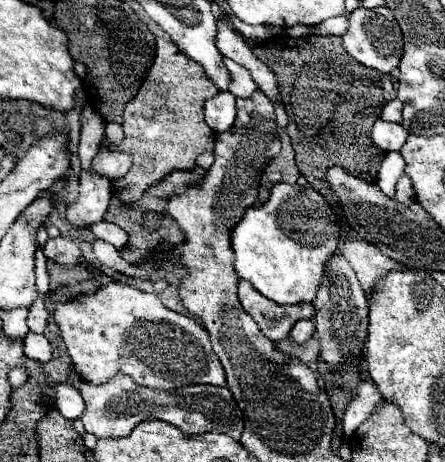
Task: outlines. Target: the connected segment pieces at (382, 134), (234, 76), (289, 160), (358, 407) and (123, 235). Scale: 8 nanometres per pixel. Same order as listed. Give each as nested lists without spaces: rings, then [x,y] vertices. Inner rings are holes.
[[[377,120],[373,124],[373,132],[371,132],[371,138],[373,142],[385,150],[385,152],[391,152],[391,150],[401,150],[401,146],[405,144],[407,140],[407,132],[401,124],[393,124],[393,122],[385,122],[385,120]]]
[[[223,58],[223,64],[225,64],[225,68],[227,68],[229,76],[231,76],[228,91],[237,98],[249,98],[253,94],[253,90],[257,88],[257,84],[253,82],[249,70],[243,68],[241,64],[229,60],[229,58]]]
[[[279,130],[281,136],[281,152],[267,164],[263,176],[261,176],[261,188],[259,188],[259,202],[265,202],[271,194],[271,188],[283,180],[289,180],[289,184],[295,184],[299,178],[299,168],[293,160],[295,152],[291,148],[291,140],[285,130]]]
[[[361,380],[357,394],[351,400],[351,404],[347,406],[345,416],[343,416],[345,436],[351,436],[357,430],[357,426],[369,416],[369,412],[373,408],[377,408],[375,404],[379,404],[379,400],[381,400],[381,394],[377,392],[377,386],[373,386],[371,380]]]
[[[101,220],[101,222],[93,224],[91,232],[93,232],[97,238],[101,238],[101,240],[105,240],[105,242],[113,244],[117,250],[125,248],[125,246],[127,246],[127,242],[129,242],[129,234],[127,234],[123,228],[119,228],[117,224],[105,222],[105,220]]]

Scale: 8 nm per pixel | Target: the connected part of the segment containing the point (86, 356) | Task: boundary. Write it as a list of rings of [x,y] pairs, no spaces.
[[[109,282],[97,294],[79,296],[73,302],[53,304],[49,298],[45,302],[61,328],[75,370],[89,384],[105,384],[117,372],[125,372],[141,386],[165,390],[185,384],[225,386],[225,372],[211,350],[209,332],[193,318],[165,308],[155,294]]]

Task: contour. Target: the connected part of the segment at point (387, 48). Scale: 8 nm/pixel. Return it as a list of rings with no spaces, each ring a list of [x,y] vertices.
[[[373,8],[373,10],[355,10],[349,14],[349,30],[341,38],[345,50],[367,68],[373,68],[381,74],[389,74],[399,68],[399,60],[403,56],[403,34],[401,28],[389,8]]]

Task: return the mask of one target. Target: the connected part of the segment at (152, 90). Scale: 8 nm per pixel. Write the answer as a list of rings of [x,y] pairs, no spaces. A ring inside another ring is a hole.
[[[157,38],[157,56],[155,62],[149,70],[147,80],[139,88],[137,96],[125,106],[125,120],[123,120],[123,132],[125,138],[117,144],[109,144],[107,148],[113,152],[125,152],[133,156],[133,166],[131,170],[117,180],[111,180],[113,184],[113,194],[121,200],[121,204],[133,204],[135,200],[141,198],[141,194],[151,188],[153,184],[161,182],[167,174],[173,170],[193,170],[195,168],[195,158],[207,150],[213,150],[215,146],[215,132],[205,124],[203,118],[203,104],[207,98],[217,96],[219,90],[217,86],[207,78],[205,70],[201,64],[195,60],[187,58],[171,40]]]

